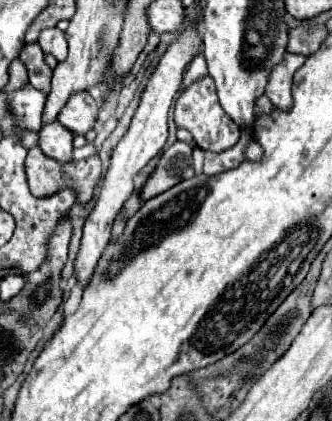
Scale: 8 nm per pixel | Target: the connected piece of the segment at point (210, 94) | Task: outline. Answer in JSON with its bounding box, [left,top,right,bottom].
[175,76,239,152]

